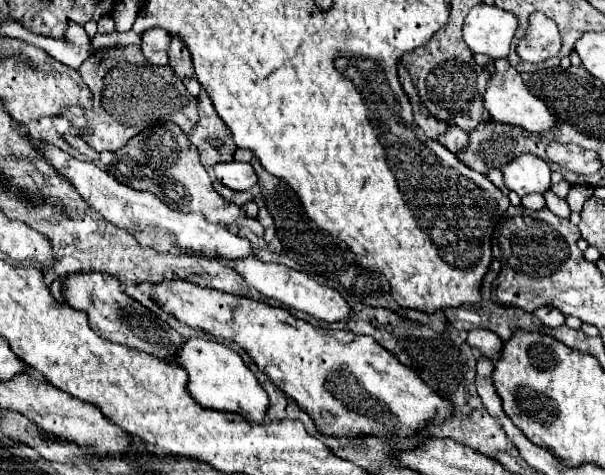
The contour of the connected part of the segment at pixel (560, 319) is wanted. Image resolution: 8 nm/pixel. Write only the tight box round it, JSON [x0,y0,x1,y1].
[534,305,564,327]

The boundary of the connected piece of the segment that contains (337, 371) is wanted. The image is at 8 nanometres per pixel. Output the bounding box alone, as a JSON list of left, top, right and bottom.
[154,281,450,437]

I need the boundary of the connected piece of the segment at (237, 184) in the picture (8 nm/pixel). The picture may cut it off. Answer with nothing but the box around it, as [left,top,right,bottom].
[214,163,258,191]

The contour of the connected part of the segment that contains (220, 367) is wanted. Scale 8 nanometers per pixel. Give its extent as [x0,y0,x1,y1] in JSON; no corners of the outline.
[172,337,268,423]

